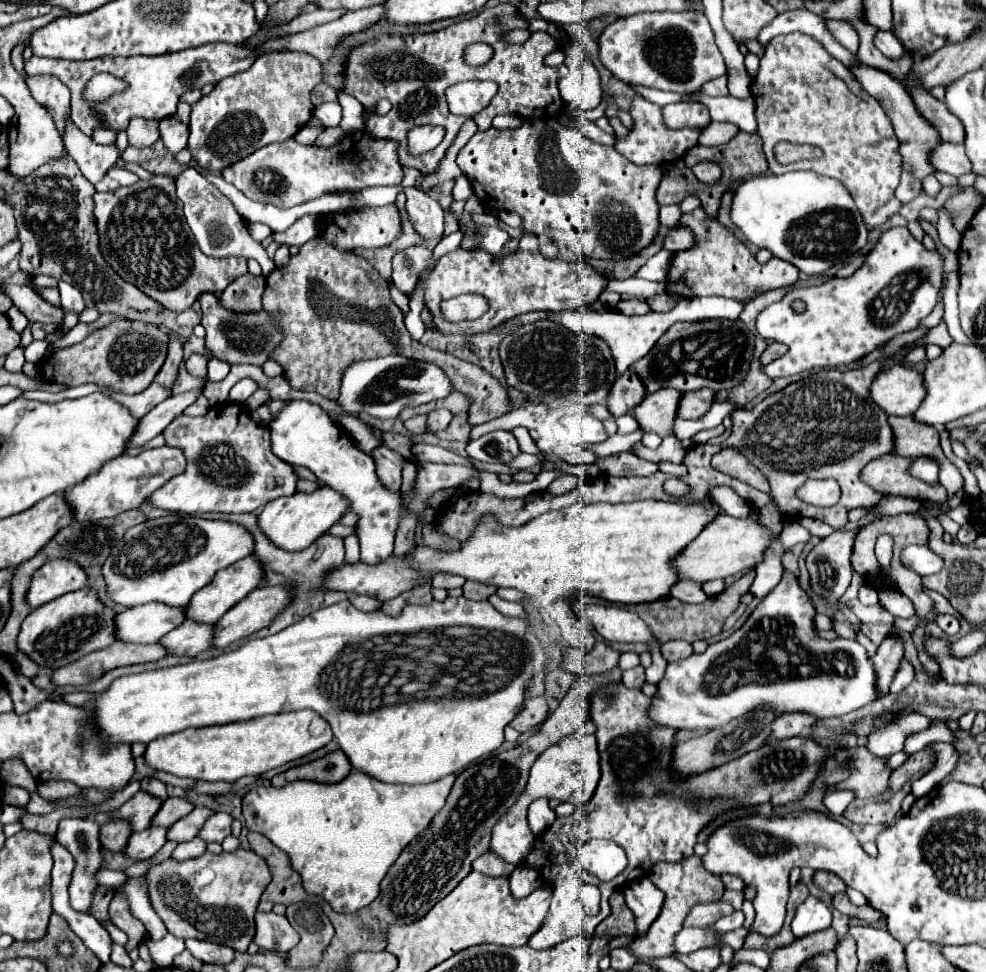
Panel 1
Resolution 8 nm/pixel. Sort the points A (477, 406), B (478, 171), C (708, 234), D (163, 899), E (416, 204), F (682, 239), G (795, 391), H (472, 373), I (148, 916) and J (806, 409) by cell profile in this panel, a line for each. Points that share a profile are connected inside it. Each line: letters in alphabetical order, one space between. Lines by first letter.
A H
B
C
D
E
F
G J
I

